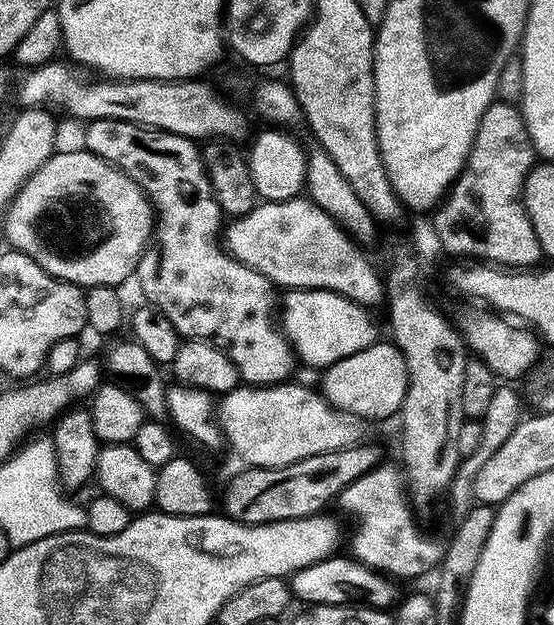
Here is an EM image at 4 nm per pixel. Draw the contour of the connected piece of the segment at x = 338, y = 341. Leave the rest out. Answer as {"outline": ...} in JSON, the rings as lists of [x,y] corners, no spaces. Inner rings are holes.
{"outline":[[[294,290],[280,308],[280,327],[294,349],[297,359],[310,368],[329,370],[341,360],[368,350],[379,339],[374,320],[361,304],[335,292]]]}

